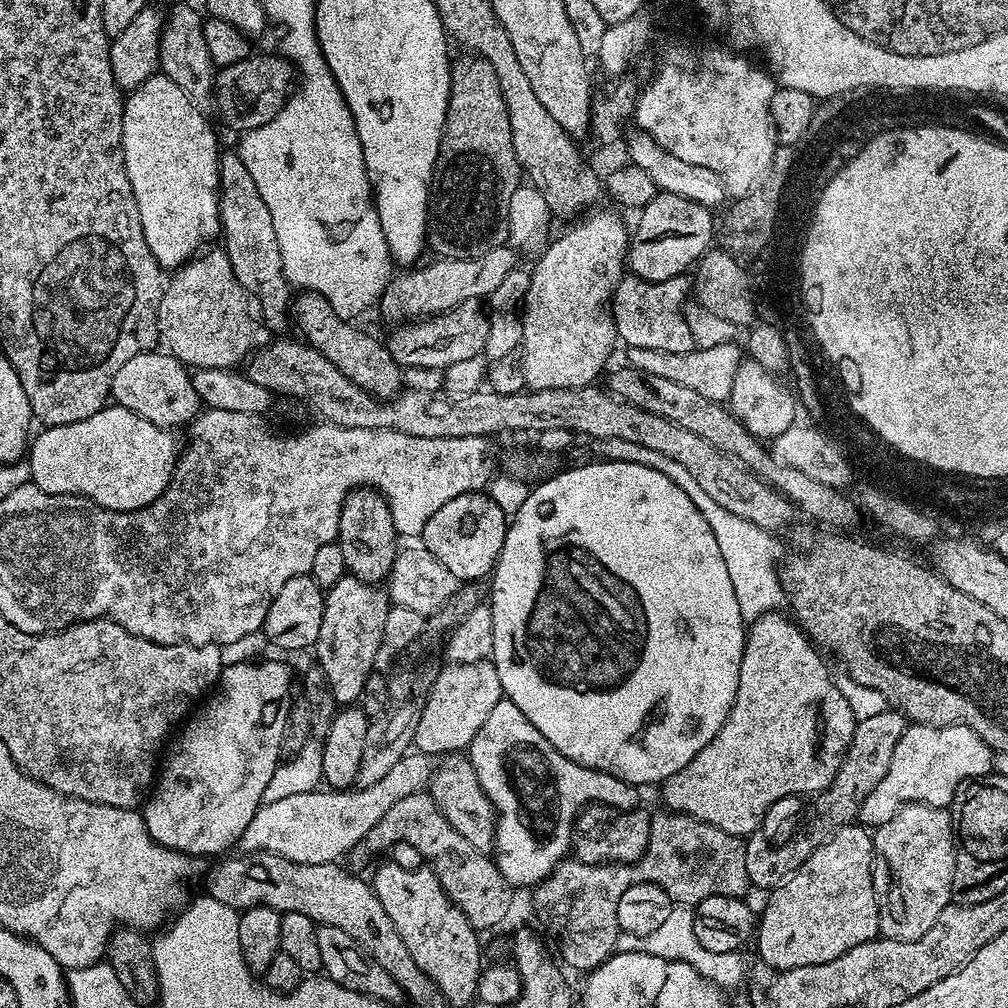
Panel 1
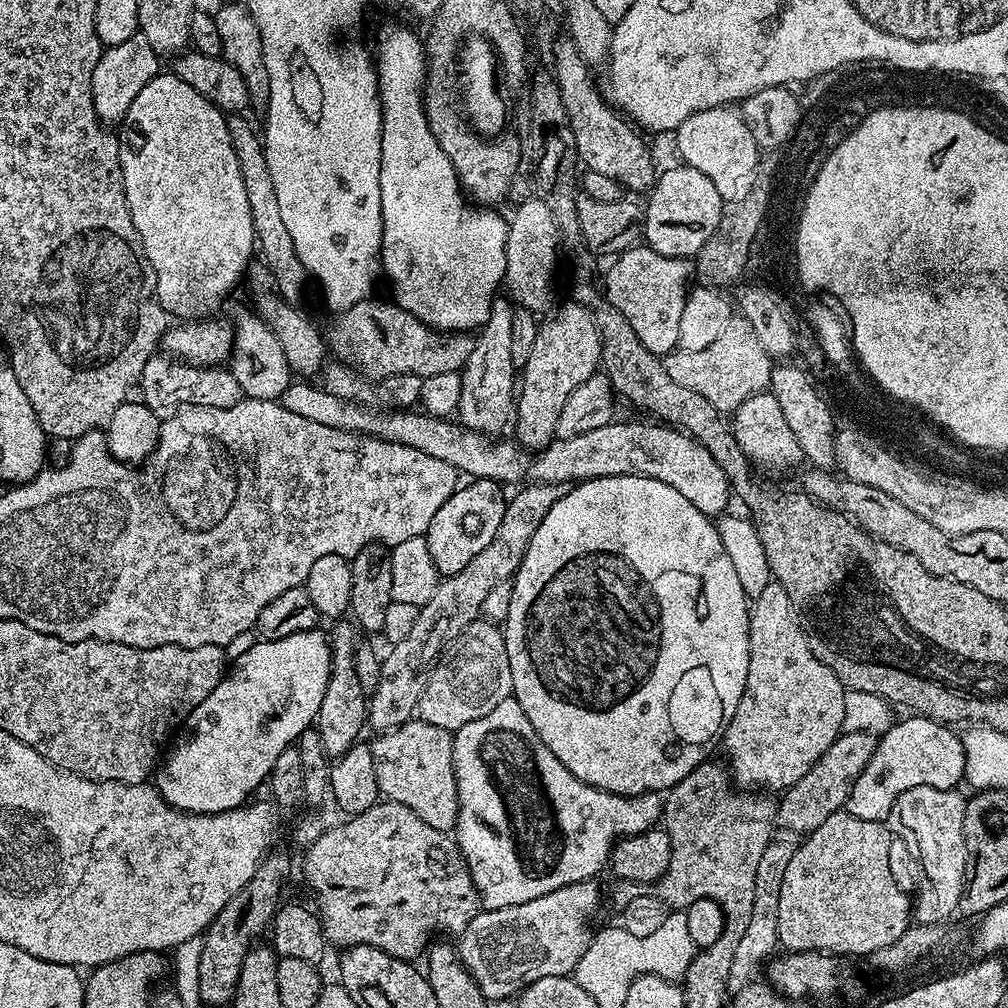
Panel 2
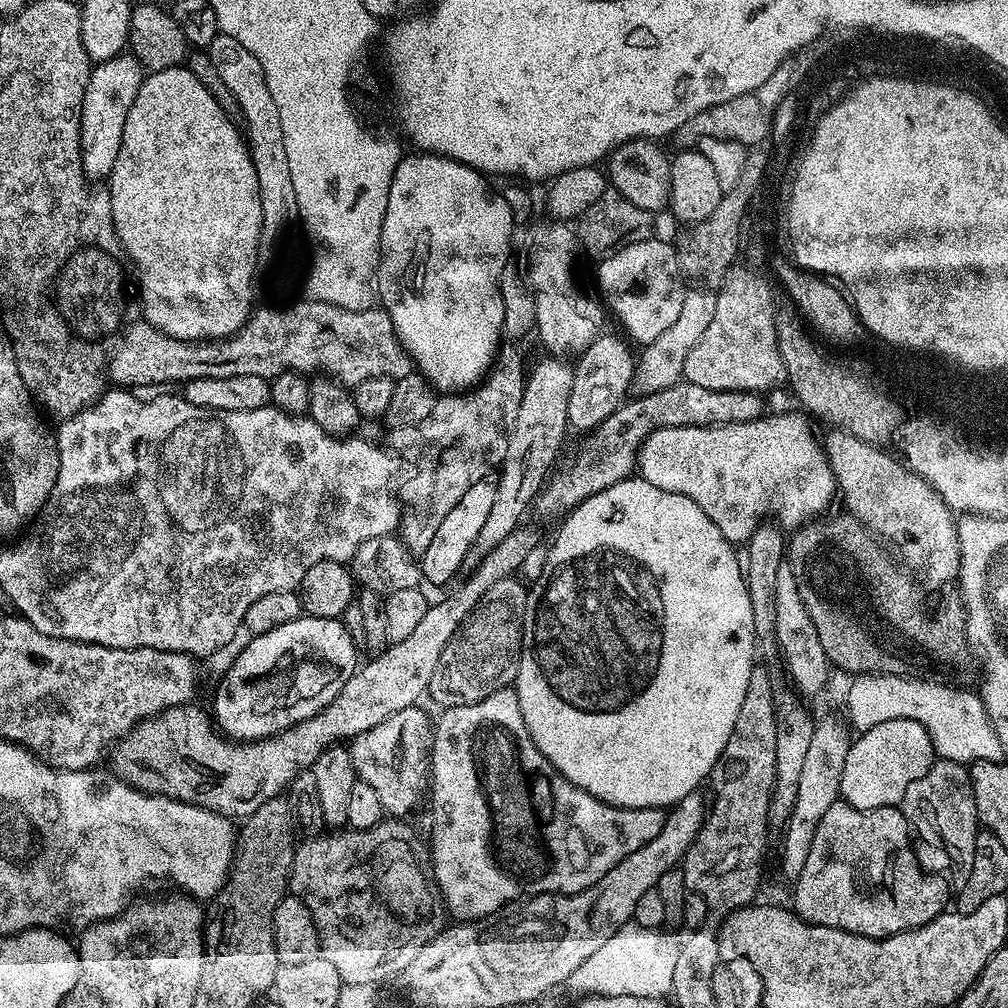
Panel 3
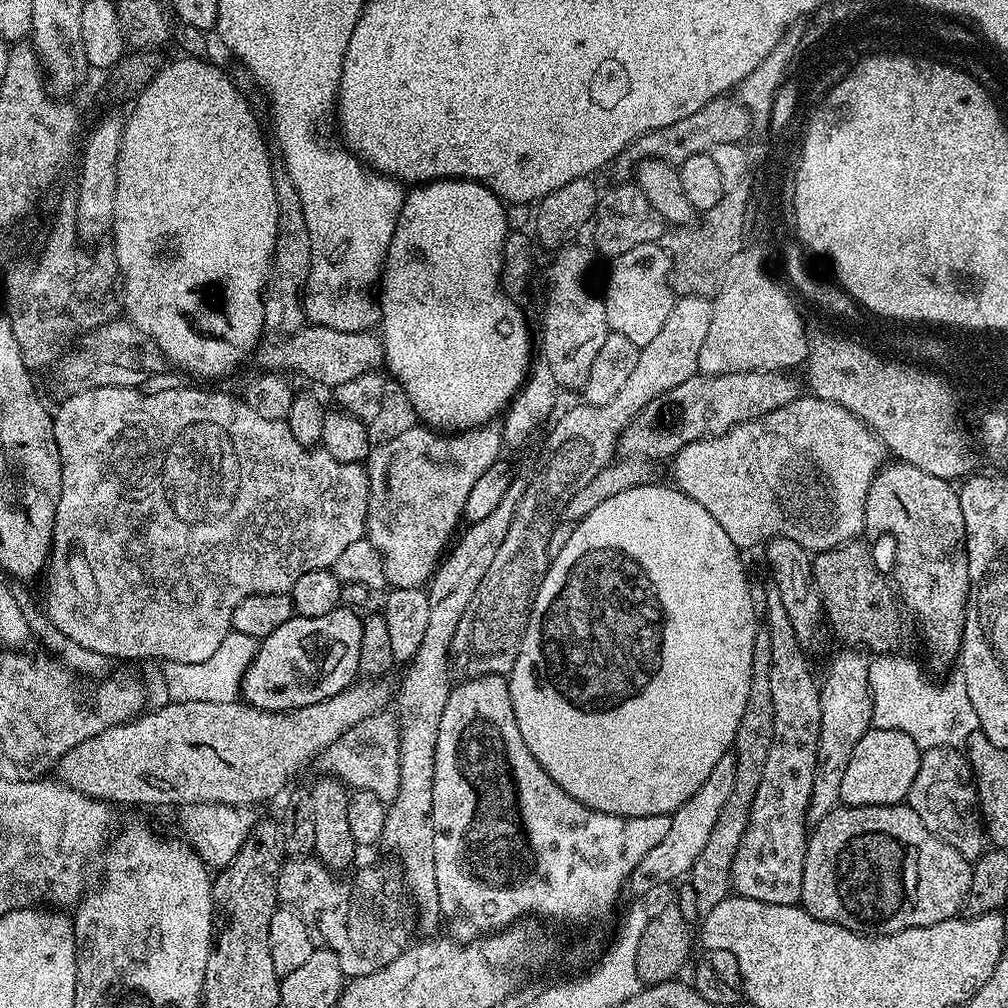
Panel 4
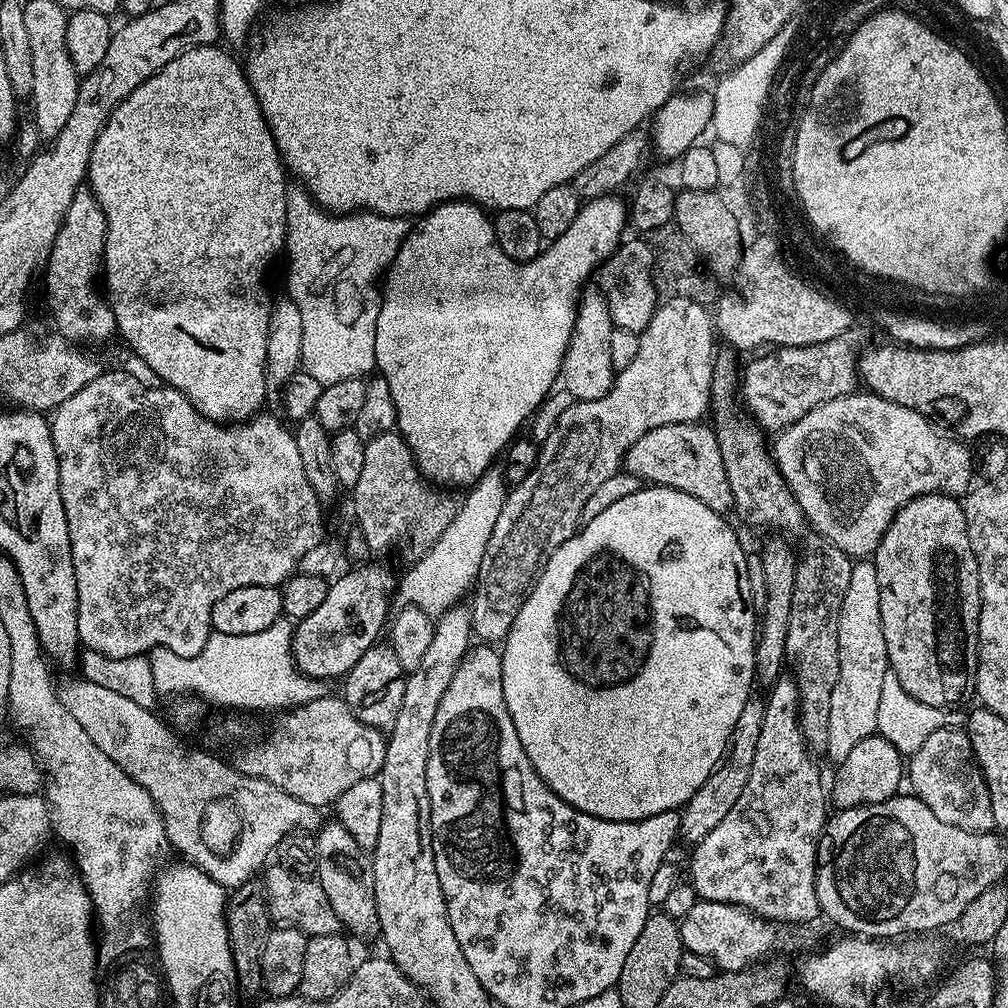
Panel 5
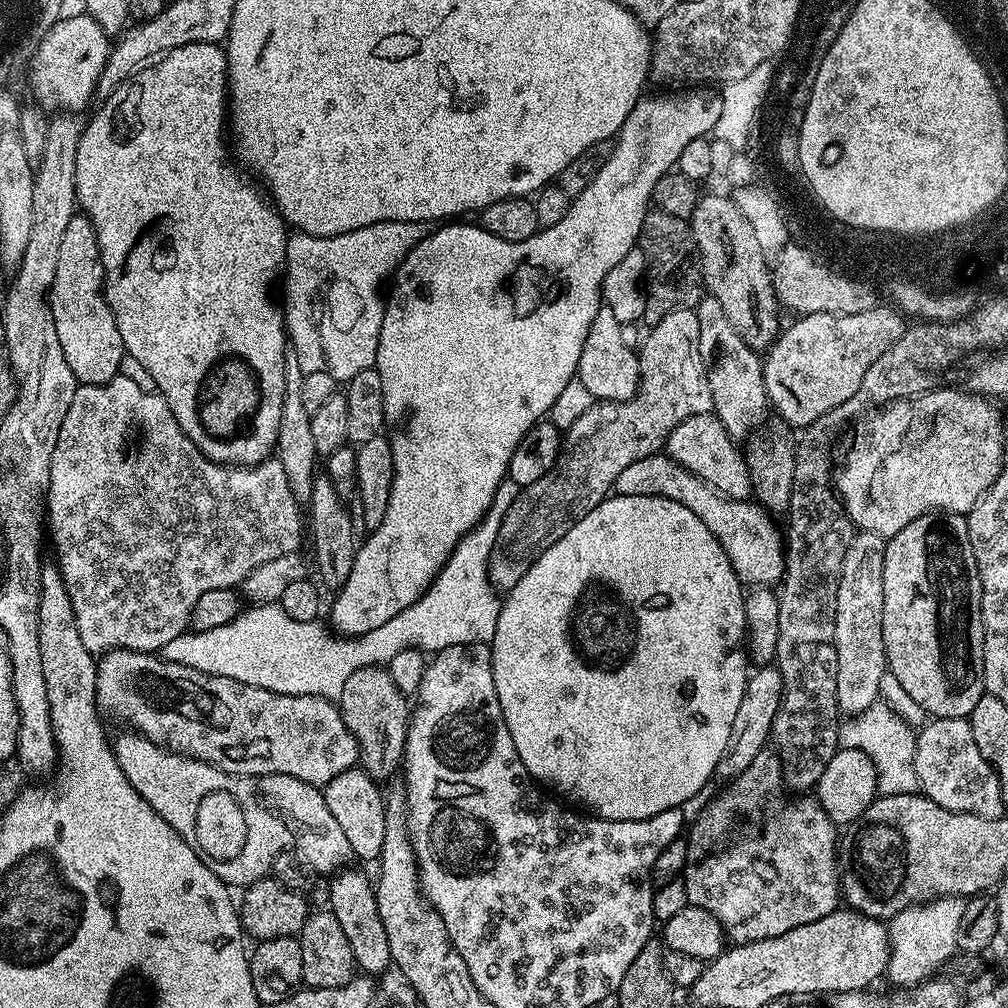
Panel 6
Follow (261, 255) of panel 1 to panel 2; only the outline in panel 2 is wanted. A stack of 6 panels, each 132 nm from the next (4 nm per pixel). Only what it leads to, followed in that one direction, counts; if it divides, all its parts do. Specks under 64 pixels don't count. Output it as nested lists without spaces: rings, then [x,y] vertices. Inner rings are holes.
[[[260,262],[248,265],[246,285],[252,291],[254,311],[269,328],[275,332],[278,342],[282,342],[282,354],[286,354],[286,362],[291,366],[293,373],[300,378],[316,378],[321,375],[326,363],[326,336],[320,332],[299,312],[300,308],[290,305],[276,290],[275,279],[271,271]]]

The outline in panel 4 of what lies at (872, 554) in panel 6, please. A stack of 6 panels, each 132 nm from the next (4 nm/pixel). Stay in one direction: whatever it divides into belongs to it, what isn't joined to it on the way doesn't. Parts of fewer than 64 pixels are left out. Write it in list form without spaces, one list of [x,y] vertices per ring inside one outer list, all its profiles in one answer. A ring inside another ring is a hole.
[[[860,650],[840,651],[844,652],[833,658],[828,677],[820,684],[822,726],[818,738],[814,786],[808,807],[808,823],[812,826],[826,818],[826,814],[830,814],[841,803],[842,774],[846,770],[846,762],[850,762],[854,746],[858,746],[868,729],[873,727],[871,688],[867,680],[869,657]]]

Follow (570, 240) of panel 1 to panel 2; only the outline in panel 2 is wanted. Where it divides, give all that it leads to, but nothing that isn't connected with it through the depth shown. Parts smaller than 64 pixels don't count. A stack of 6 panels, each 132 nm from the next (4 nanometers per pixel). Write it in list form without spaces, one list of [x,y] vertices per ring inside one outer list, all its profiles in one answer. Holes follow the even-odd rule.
[[[566,302],[548,321],[543,321],[538,330],[538,338],[534,338],[534,350],[530,350],[530,358],[526,358],[526,366],[522,369],[522,379],[518,384],[518,399],[514,404],[514,439],[525,450],[545,448],[557,439],[556,427],[562,408],[567,399],[574,394],[578,386],[598,372],[602,361],[600,358],[600,331],[594,322],[592,313],[582,305]]]

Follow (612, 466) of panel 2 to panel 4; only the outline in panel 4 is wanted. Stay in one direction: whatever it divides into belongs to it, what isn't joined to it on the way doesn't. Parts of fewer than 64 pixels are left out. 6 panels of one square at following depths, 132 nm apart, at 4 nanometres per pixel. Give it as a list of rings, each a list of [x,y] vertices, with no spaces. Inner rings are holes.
[[[801,394],[794,402],[782,406],[762,418],[742,422],[731,428],[726,434],[707,436],[704,440],[695,440],[682,446],[671,457],[670,463],[672,463],[672,476],[676,479],[673,480],[675,487],[690,498],[694,498],[694,502],[698,502],[702,506],[702,510],[707,510],[710,518],[714,518],[714,522],[718,522],[718,526],[722,526],[722,530],[726,530],[726,534],[730,534],[730,542],[734,542],[737,548],[747,550],[747,548],[754,547],[755,544],[762,543],[761,545],[763,545],[773,538],[783,538],[798,542],[809,553],[815,554],[855,540],[865,531],[866,494],[870,490],[877,472],[886,463],[886,449],[884,443],[876,437],[876,433],[854,414],[850,414],[850,410],[846,410],[834,402],[826,402],[811,394]]]

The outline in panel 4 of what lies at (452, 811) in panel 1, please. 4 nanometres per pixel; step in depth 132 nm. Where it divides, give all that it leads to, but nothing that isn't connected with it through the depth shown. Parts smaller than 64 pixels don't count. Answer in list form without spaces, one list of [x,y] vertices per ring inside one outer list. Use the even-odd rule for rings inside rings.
[[[391,711],[376,712],[370,718],[358,722],[358,726],[350,726],[346,734],[320,753],[318,765],[320,772],[329,776],[335,776],[342,784],[348,785],[349,789],[370,790],[378,794],[386,802],[395,798],[398,792],[398,750],[400,749],[400,726]]]

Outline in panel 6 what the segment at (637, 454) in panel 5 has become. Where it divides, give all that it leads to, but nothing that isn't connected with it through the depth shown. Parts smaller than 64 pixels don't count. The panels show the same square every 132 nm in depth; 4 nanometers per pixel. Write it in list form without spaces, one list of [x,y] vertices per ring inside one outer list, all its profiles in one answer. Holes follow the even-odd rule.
[[[703,412],[691,415],[679,423],[670,435],[665,437],[664,450],[672,460],[702,478],[712,488],[718,489],[724,496],[732,500],[746,500],[753,495],[752,475],[743,451],[738,448],[739,445],[722,426],[716,414]]]

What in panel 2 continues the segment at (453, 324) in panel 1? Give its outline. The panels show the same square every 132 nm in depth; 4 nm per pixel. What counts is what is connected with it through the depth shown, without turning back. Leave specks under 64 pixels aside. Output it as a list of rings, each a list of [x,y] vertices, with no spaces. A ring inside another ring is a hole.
[[[369,298],[341,311],[340,316],[329,328],[326,328],[326,344],[337,361],[348,365],[355,372],[372,382],[382,382],[387,376],[401,376],[413,372],[419,376],[433,376],[434,374],[450,374],[460,372],[464,363],[476,345],[475,339],[467,332],[443,333],[424,324],[414,314],[402,310],[391,299],[376,300]]]

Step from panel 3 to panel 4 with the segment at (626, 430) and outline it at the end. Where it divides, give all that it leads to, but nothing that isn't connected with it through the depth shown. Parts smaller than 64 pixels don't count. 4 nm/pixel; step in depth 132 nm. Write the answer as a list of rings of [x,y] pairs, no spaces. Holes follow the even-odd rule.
[[[731,372],[730,374],[718,374],[717,376],[697,374],[686,378],[686,382],[681,382],[679,386],[674,386],[674,390],[651,400],[622,430],[618,452],[624,458],[651,458],[650,456],[665,456],[665,458],[668,458],[690,442],[704,440],[707,436],[726,434],[731,428],[742,422],[762,418],[766,414],[794,402],[801,394],[801,381],[799,384],[792,377],[792,374],[785,374],[784,372]]]

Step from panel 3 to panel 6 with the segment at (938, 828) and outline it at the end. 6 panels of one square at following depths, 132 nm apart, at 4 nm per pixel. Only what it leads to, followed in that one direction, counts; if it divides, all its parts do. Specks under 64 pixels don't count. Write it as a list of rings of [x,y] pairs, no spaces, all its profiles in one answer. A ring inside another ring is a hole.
[[[932,718],[916,732],[914,766],[920,783],[919,791],[938,806],[951,812],[974,814],[996,820],[1005,815],[1002,790],[992,764],[978,750],[971,723],[963,720]]]

